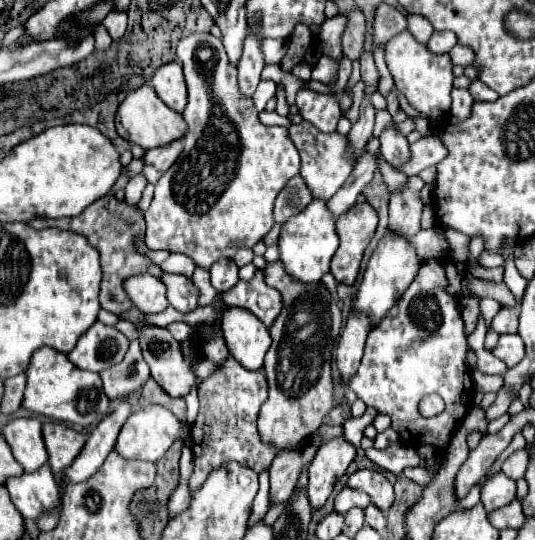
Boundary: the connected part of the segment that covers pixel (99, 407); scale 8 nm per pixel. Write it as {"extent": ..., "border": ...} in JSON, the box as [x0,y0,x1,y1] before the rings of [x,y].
{"extent":[21,347,109,427],"border":[[[51,347],[37,349],[31,355],[25,377],[27,377],[27,385],[25,385],[21,405],[33,413],[47,415],[57,421],[65,421],[65,423],[73,423],[81,427],[97,425],[103,417],[109,415],[109,399],[103,393],[101,377],[97,373],[77,369],[67,359],[67,355]]]}

